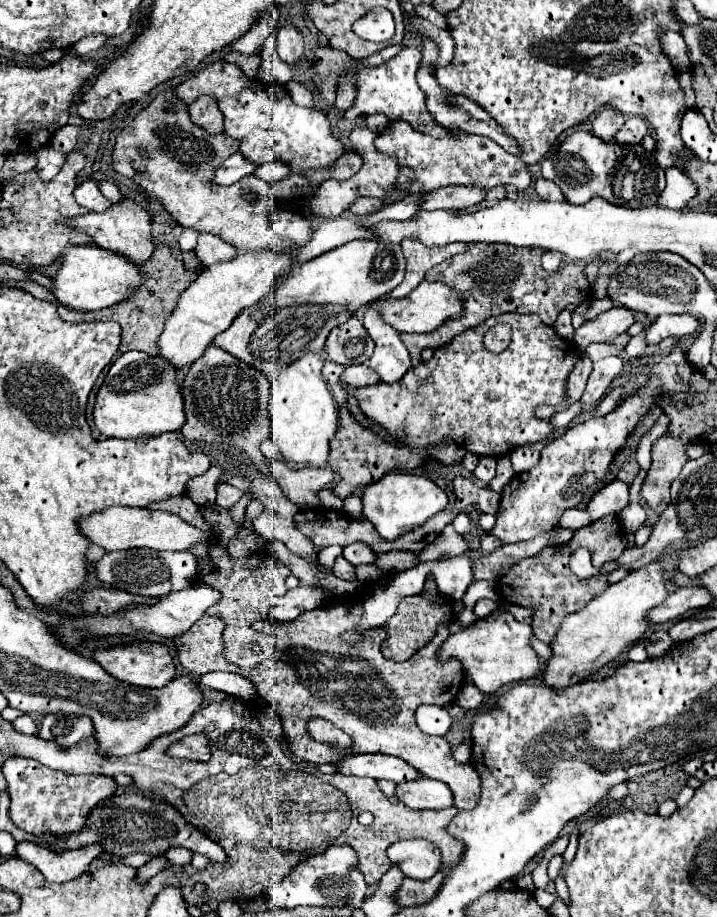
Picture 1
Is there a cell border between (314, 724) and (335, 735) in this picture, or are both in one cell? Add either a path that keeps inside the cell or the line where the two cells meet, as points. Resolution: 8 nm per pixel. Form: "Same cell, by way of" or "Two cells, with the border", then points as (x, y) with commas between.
Same cell, by way of (324, 734)

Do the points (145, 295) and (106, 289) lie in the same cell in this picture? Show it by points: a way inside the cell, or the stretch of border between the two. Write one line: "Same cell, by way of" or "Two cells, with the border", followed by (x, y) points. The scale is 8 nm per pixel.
Two cells, with the border (73, 310), (80, 312), (94, 311), (106, 309), (111, 305), (123, 302), (144, 281), (144, 277), (140, 274), (141, 267)

